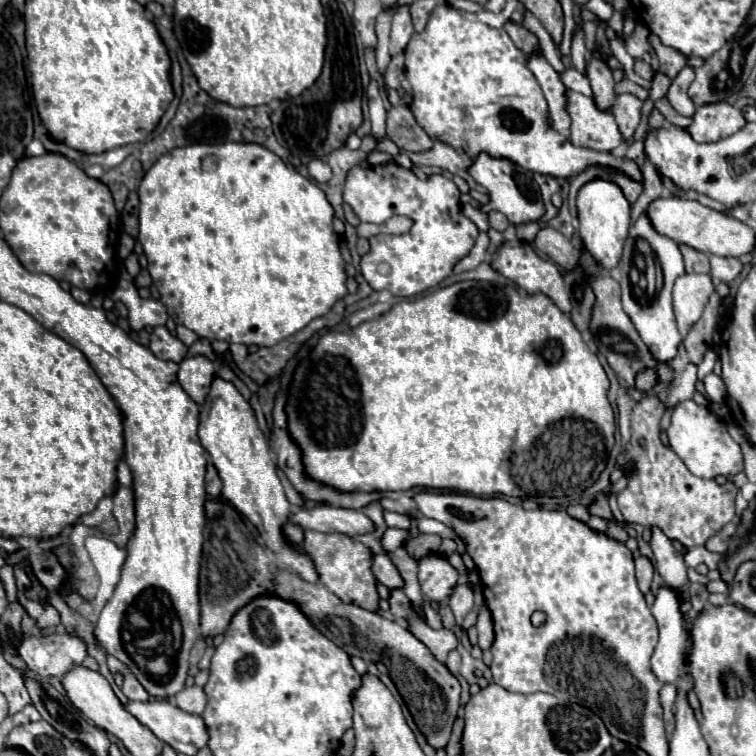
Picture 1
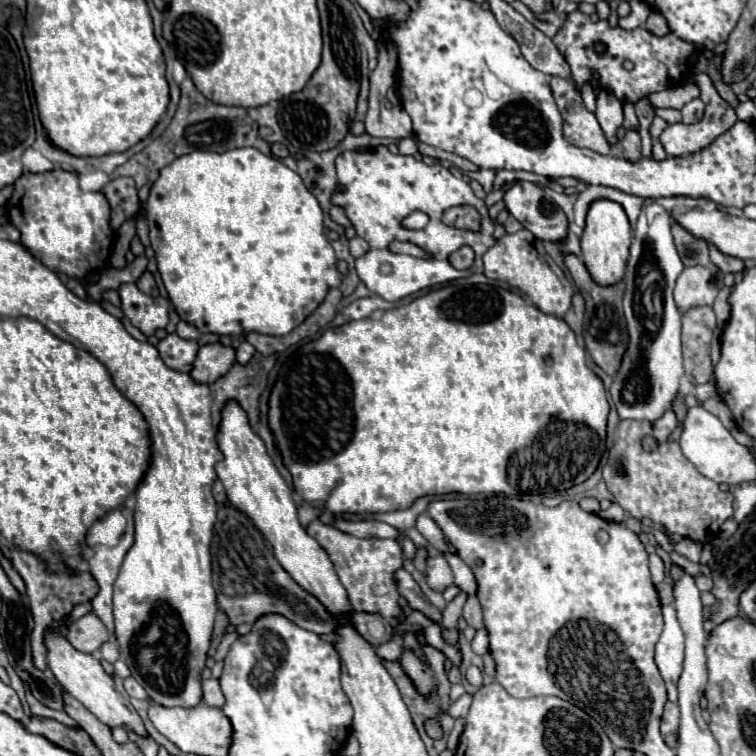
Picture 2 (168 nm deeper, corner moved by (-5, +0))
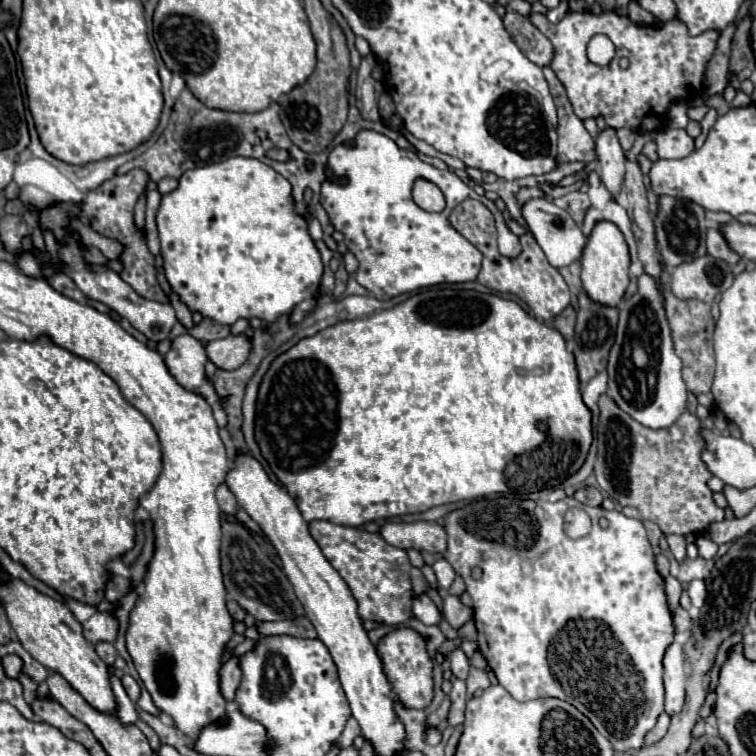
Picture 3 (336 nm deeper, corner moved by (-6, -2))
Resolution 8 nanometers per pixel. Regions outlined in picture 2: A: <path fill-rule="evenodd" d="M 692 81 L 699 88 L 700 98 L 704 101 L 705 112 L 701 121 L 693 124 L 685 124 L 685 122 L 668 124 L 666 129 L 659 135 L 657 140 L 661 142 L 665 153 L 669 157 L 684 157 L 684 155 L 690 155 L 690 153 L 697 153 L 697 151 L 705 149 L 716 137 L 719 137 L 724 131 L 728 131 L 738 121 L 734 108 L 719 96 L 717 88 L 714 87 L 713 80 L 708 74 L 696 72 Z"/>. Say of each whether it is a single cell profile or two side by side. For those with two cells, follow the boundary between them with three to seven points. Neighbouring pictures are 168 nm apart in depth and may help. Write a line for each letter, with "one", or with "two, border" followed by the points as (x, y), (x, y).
A: one

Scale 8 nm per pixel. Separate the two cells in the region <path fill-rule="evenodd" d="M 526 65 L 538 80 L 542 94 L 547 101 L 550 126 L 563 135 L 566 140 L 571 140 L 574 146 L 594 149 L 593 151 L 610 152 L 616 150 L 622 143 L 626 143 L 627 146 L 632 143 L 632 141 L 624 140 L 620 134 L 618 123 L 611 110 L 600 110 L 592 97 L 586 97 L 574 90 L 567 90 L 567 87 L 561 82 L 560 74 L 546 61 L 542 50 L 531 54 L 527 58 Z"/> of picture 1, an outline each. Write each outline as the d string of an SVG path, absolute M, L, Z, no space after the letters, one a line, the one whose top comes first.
M542 50L531 54L527 58L526 65L538 80L542 94L547 101L550 126L566 140L570 140L572 118L567 110L567 87L561 82L560 74L546 61Z
M567 90L567 110L572 118L569 131L571 143L576 147L593 151L614 151L618 145L632 141L624 140L613 112L600 110L592 97L586 97L574 90Z

